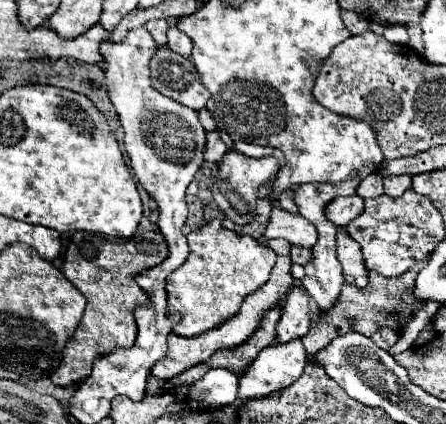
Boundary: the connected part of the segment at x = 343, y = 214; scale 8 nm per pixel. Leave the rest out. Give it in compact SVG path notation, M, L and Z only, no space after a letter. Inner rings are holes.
M358 195L352 197L336 197L326 207L326 217L336 227L346 227L352 219L356 219L364 209L364 199Z

